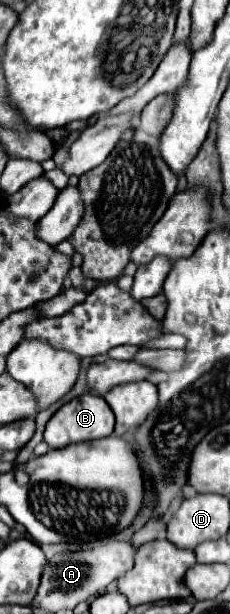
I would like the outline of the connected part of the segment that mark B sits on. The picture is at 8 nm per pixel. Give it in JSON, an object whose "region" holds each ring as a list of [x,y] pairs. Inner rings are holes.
{"region":[[[83,394],[63,404],[53,414],[53,418],[47,422],[47,428],[45,428],[45,442],[49,444],[49,448],[63,448],[73,442],[107,438],[109,434],[113,434],[113,428],[115,428],[115,420],[113,420],[113,410],[109,408],[109,404],[101,396]]]}

